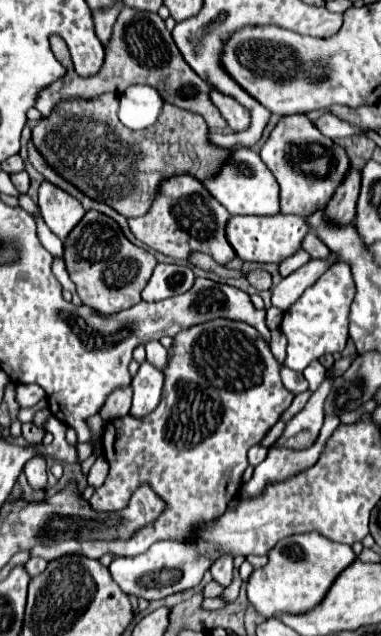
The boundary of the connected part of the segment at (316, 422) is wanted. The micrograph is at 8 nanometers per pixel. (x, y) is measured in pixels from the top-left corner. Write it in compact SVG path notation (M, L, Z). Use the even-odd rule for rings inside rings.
M327 370L321 386L313 392L307 406L293 420L287 422L287 428L275 446L295 448L295 450L313 446L313 442L317 440L319 430L323 426L323 416L325 416L323 404L325 404L325 398L329 396L331 388L333 388L333 380L331 380L331 374Z

